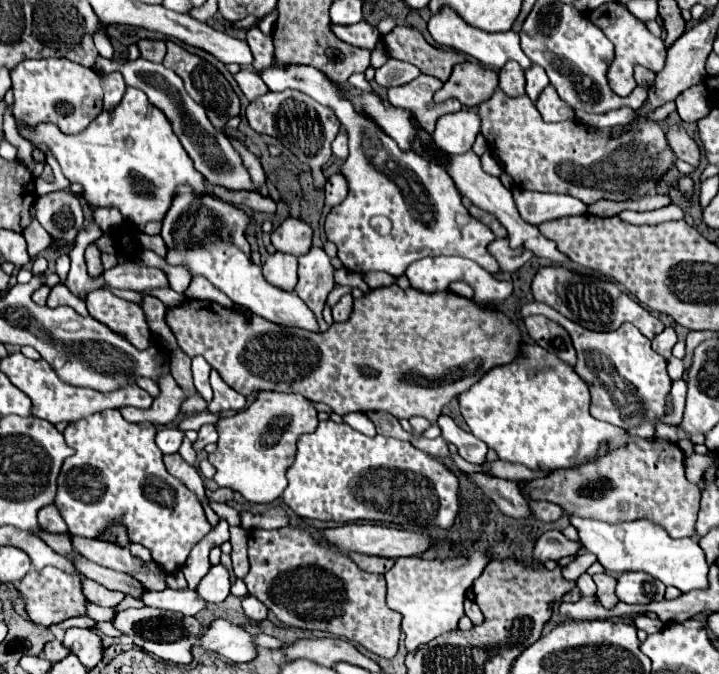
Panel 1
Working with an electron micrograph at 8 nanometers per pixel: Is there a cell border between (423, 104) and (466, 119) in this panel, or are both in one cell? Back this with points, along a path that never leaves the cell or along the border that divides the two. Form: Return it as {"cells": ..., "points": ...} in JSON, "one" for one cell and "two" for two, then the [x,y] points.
{"cells":"two","points":[[431,135],[434,133],[436,122],[438,121],[438,118],[440,118],[440,116],[456,113],[462,109]]}

